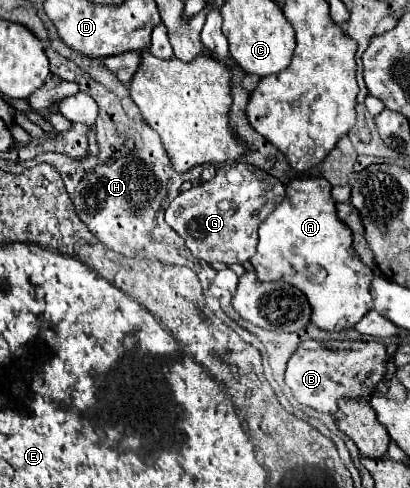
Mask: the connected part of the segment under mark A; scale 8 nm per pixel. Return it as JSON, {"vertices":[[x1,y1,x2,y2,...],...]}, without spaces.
{"vertices":[[297,176,287,184,285,200,275,208,275,212,259,226,257,252,251,258,257,278,263,282,285,280,297,286,311,304,311,322,323,330,341,332,353,328,373,306,371,306,371,278,373,270,359,262,359,254,353,250,351,228,339,222,335,214,335,200,331,196,331,184,321,176]]}

